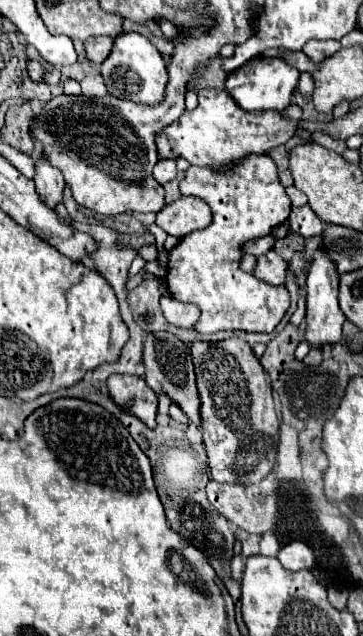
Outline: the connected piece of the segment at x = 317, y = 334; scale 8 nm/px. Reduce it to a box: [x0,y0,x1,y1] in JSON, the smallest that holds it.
[306,249,346,349]

